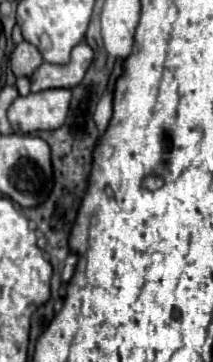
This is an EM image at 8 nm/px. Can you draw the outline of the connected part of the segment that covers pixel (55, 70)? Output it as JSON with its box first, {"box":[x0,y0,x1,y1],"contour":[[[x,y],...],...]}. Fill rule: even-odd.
{"box":[30,43,94,93],"contour":[[[78,43],[74,49],[72,49],[72,57],[68,63],[64,65],[52,65],[52,63],[42,63],[36,73],[32,73],[30,81],[32,81],[32,91],[38,93],[38,91],[44,91],[44,89],[54,89],[54,87],[76,87],[88,65],[92,63],[94,59],[94,53],[90,49],[88,43]]]}

